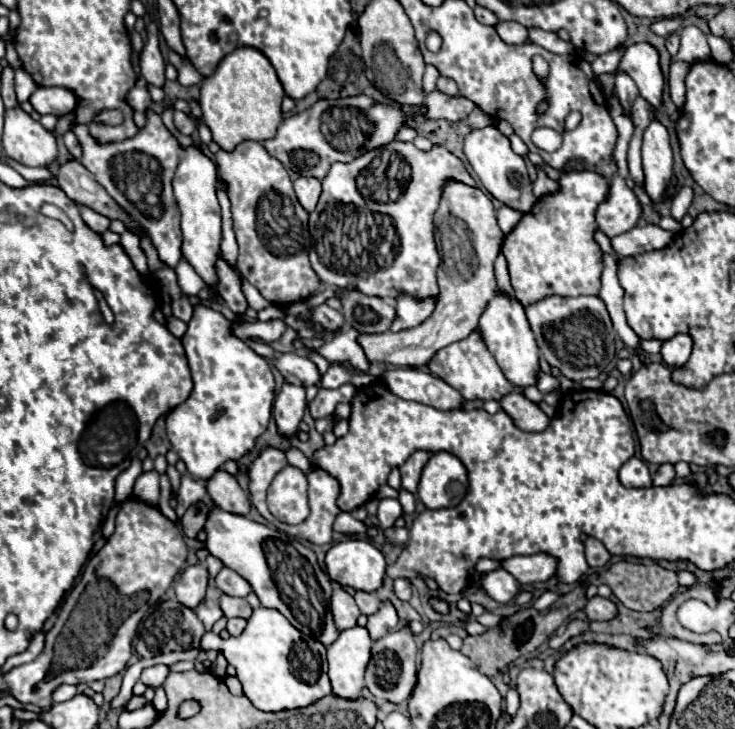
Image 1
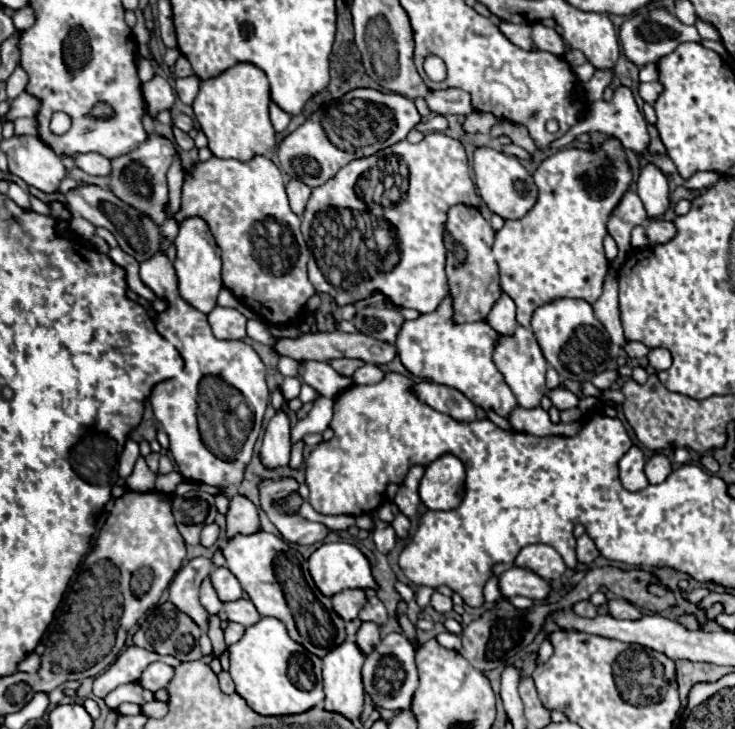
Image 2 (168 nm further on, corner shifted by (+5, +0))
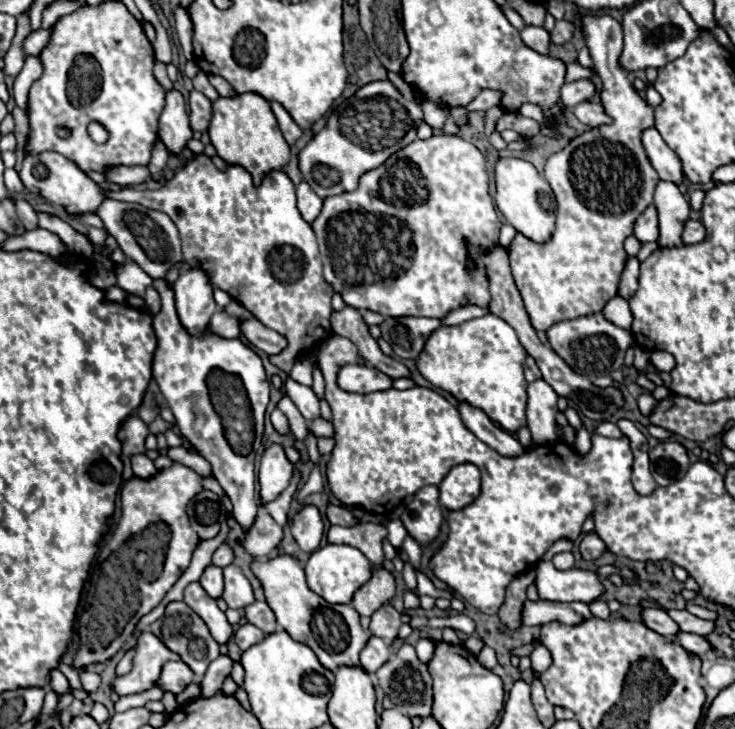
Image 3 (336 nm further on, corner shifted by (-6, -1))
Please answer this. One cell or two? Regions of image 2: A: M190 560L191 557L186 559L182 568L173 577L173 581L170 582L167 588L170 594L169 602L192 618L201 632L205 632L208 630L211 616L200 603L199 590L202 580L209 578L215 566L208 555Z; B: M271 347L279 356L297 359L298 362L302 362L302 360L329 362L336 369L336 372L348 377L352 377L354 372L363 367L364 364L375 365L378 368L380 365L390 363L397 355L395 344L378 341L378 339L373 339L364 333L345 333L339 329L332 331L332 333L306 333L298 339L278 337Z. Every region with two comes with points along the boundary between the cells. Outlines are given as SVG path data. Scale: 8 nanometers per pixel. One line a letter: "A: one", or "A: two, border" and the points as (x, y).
A: one
B: two, border (329, 362), (334, 358), (353, 357), (360, 358), (365, 363)

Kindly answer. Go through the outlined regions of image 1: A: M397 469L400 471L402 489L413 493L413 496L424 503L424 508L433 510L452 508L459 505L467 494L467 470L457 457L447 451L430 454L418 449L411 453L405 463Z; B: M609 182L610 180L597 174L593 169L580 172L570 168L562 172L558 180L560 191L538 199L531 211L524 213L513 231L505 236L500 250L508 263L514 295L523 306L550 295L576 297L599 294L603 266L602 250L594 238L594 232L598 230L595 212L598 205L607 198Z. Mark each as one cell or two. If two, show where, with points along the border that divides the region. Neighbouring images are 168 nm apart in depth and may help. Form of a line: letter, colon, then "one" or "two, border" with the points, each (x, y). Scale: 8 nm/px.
A: two, border (430, 454), (420, 472), (416, 495)
B: one

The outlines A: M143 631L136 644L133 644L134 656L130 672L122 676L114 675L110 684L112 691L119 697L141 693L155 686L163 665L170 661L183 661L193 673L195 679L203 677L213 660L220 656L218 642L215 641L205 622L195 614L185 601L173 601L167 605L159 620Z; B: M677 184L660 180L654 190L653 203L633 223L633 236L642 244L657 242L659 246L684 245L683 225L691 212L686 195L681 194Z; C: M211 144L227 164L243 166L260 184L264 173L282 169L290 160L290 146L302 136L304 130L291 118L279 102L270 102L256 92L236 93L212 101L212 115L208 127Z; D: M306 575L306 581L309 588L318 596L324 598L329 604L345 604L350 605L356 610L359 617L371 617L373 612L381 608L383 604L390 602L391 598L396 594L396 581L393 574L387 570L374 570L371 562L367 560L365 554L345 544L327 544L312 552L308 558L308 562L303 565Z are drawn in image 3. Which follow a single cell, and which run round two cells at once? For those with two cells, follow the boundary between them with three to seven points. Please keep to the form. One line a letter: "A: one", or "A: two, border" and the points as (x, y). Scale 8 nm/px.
A: two, border (148, 630), (174, 651), (181, 660)
B: two, border (653, 203), (657, 213), (658, 237), (656, 241)
C: two, border (270, 103), (270, 109), (278, 124), (278, 128), (290, 145)
D: two, border (374, 570), (372, 576), (354, 592), (349, 600), (350, 604)

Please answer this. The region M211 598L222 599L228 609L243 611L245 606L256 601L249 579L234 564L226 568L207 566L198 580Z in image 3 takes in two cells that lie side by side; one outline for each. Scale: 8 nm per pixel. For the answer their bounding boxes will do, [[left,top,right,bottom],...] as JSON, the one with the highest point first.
[[222,564,256,611],[198,565,225,601]]

